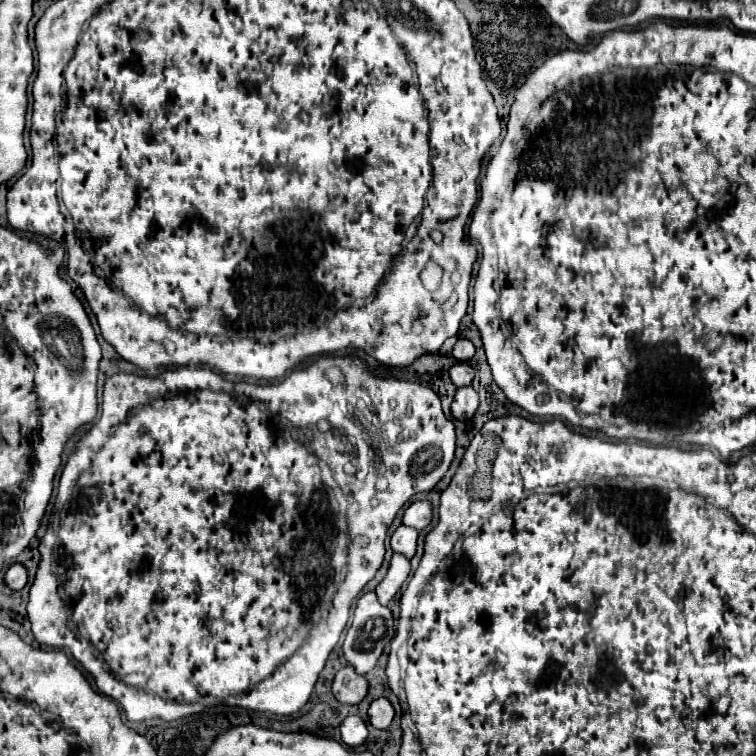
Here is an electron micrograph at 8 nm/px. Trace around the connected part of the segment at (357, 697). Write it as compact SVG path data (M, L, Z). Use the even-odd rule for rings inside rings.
M344 666L336 672L332 682L332 694L342 704L360 704L368 692L368 682L358 676L352 666Z

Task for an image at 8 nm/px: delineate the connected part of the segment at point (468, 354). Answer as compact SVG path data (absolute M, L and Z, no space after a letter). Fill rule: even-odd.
M460 338L456 342L456 346L454 346L454 358L462 360L462 362L470 360L474 356L474 352L476 352L476 348L474 348L474 344L468 338Z

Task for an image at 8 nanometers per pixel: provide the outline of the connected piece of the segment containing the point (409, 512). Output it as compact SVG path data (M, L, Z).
M416 500L404 512L404 526L412 526L416 530L424 530L432 522L432 504L430 500Z

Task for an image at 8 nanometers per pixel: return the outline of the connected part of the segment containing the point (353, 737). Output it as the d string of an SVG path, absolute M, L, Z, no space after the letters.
M348 716L342 722L340 732L342 732L342 742L352 746L352 748L360 746L368 736L368 728L366 728L366 724L364 724L364 720L360 716Z

